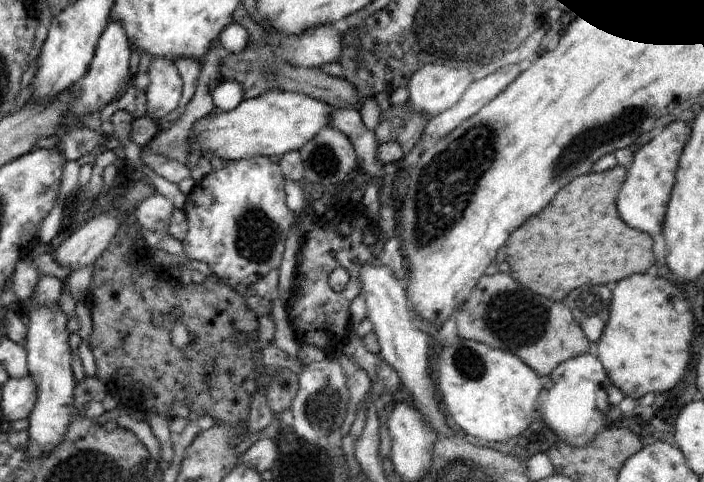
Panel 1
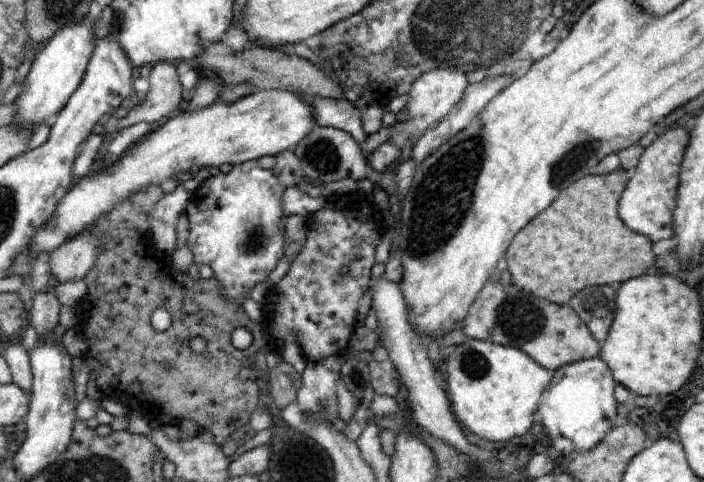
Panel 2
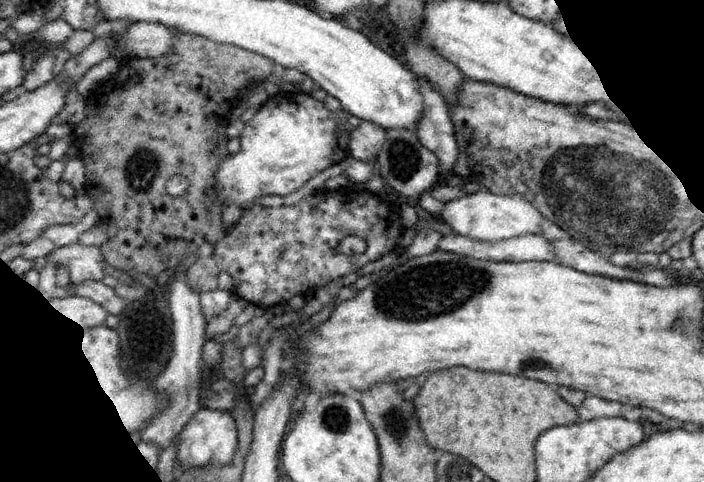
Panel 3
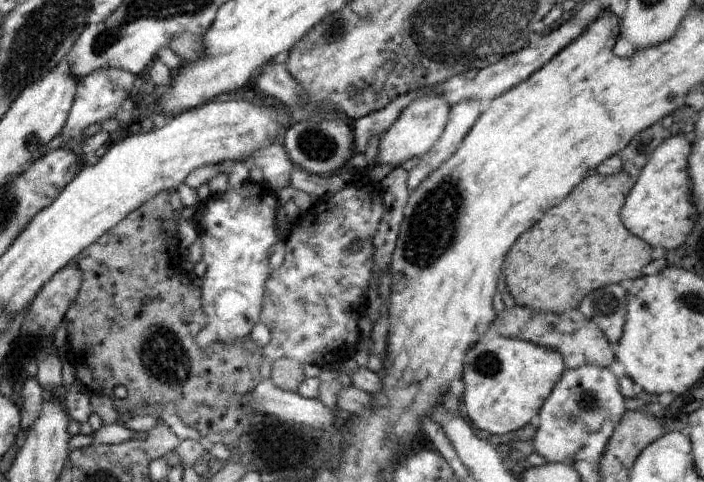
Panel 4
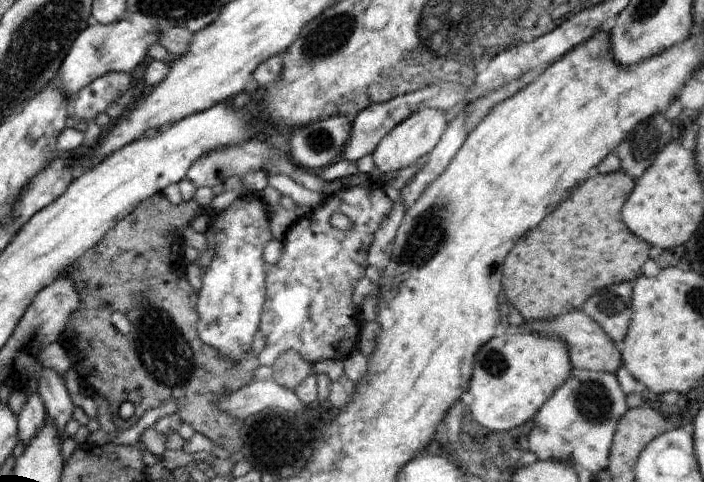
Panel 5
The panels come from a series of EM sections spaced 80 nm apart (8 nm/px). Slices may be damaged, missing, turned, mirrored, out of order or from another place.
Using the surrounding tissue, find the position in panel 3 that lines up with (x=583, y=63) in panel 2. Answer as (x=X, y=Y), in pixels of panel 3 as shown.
(x=635, y=310)

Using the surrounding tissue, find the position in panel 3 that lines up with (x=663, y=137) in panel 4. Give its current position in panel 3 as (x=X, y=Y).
(x=627, y=419)

